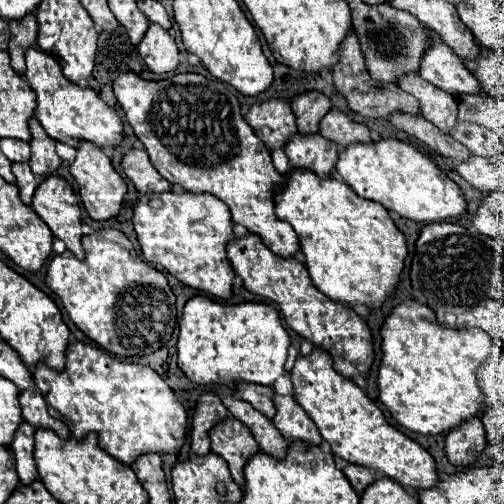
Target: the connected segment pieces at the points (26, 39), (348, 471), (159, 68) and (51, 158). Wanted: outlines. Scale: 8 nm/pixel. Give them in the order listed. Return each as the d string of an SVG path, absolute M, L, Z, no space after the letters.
M30 12L24 16L24 20L12 20L10 24L10 42L8 42L8 52L12 58L12 68L18 74L24 74L24 52L26 48L36 44L36 32L38 32L38 22L36 16Z
M346 464L344 474L358 494L362 494L362 490L376 480L376 474L370 468L364 468L364 466L358 466L358 464Z
M150 24L148 32L138 44L138 54L146 62L146 66L156 74L172 72L178 66L178 46L168 30Z
M36 118L28 120L28 126L30 126L30 134L32 134L32 140L30 140L30 168L34 174L40 174L40 176L48 176L52 172L58 170L60 166L60 156L56 154L56 142L46 136L44 128L40 126L40 122Z

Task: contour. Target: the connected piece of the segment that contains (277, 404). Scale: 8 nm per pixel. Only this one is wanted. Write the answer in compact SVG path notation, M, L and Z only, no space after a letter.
M274 392L274 408L276 416L272 418L272 422L286 440L308 440L312 444L320 444L320 432L316 424L308 418L308 414L300 408L292 394L280 396Z

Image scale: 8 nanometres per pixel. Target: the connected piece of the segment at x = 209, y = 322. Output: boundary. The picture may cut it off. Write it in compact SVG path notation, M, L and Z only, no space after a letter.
M198 294L186 302L184 316L180 320L178 366L194 384L232 384L236 380L246 380L262 386L272 386L274 380L284 374L288 346L290 336L282 326L276 308L270 302L222 304Z

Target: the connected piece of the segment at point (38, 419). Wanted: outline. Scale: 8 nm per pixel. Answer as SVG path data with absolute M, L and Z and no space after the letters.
M24 390L24 392L20 392L18 400L20 400L20 406L22 406L22 418L26 422L30 422L34 428L50 428L50 430L60 432L62 438L68 436L68 426L62 420L50 416L48 404L46 404L42 394Z

